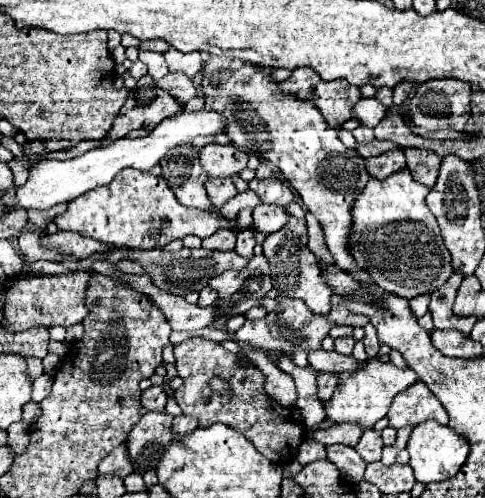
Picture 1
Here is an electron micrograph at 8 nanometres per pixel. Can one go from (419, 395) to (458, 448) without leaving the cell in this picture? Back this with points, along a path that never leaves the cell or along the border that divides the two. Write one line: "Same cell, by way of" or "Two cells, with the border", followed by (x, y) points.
Two cells, with the border (412, 427), (418, 426), (423, 422), (428, 422), (429, 420), (437, 421), (441, 426), (448, 425)

